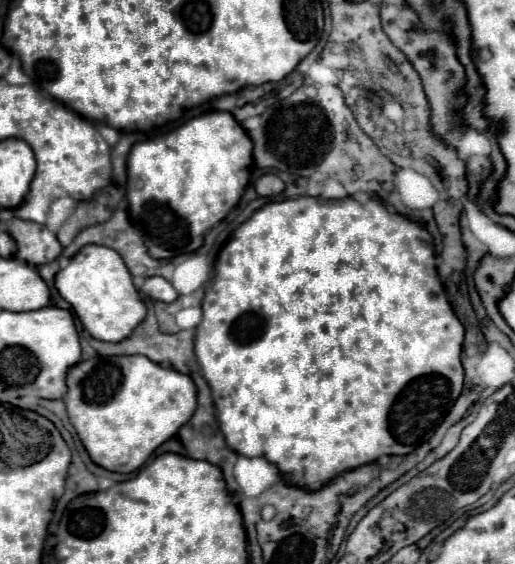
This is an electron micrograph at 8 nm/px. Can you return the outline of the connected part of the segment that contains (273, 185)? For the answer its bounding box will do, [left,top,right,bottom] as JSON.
[256,174,284,198]

